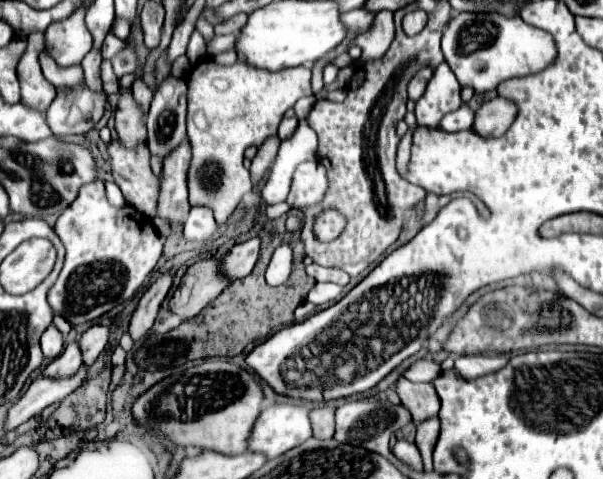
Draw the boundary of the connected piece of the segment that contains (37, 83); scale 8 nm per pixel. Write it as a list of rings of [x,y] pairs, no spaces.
[[[41,31],[31,33],[27,37],[27,49],[25,49],[23,57],[19,59],[17,75],[23,81],[21,103],[45,111],[56,97],[57,91],[41,73],[41,67],[39,67],[41,51],[45,51],[45,33],[41,33]]]

